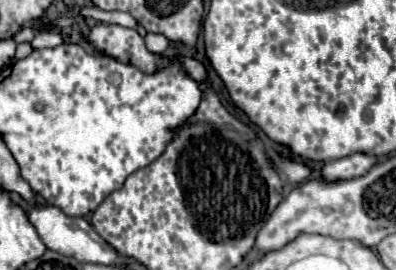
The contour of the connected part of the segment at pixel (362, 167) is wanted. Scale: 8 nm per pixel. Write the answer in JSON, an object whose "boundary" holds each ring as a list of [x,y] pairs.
{"boundary":[[[353,153],[349,157],[331,161],[323,167],[323,179],[339,181],[339,179],[353,179],[365,175],[379,159],[369,153]]]}

